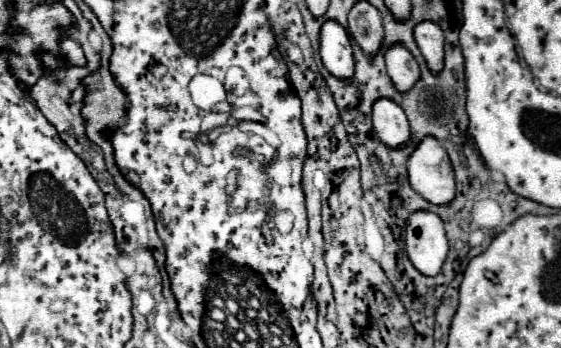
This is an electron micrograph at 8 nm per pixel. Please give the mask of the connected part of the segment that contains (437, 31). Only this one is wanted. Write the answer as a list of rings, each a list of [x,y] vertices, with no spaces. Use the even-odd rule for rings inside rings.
[[[424,21],[424,23],[416,25],[414,37],[416,37],[416,45],[418,45],[422,57],[426,59],[426,65],[430,67],[430,71],[434,75],[438,75],[444,67],[444,33],[442,33],[442,29],[432,21]]]

